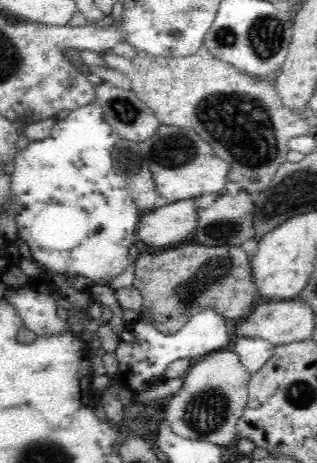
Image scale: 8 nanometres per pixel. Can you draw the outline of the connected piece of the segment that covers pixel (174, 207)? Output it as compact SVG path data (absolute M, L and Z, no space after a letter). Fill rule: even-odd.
M193 199L176 204L161 202L157 208L142 213L139 228L134 232L135 242L143 242L151 250L181 244L196 227L199 210L194 203Z

